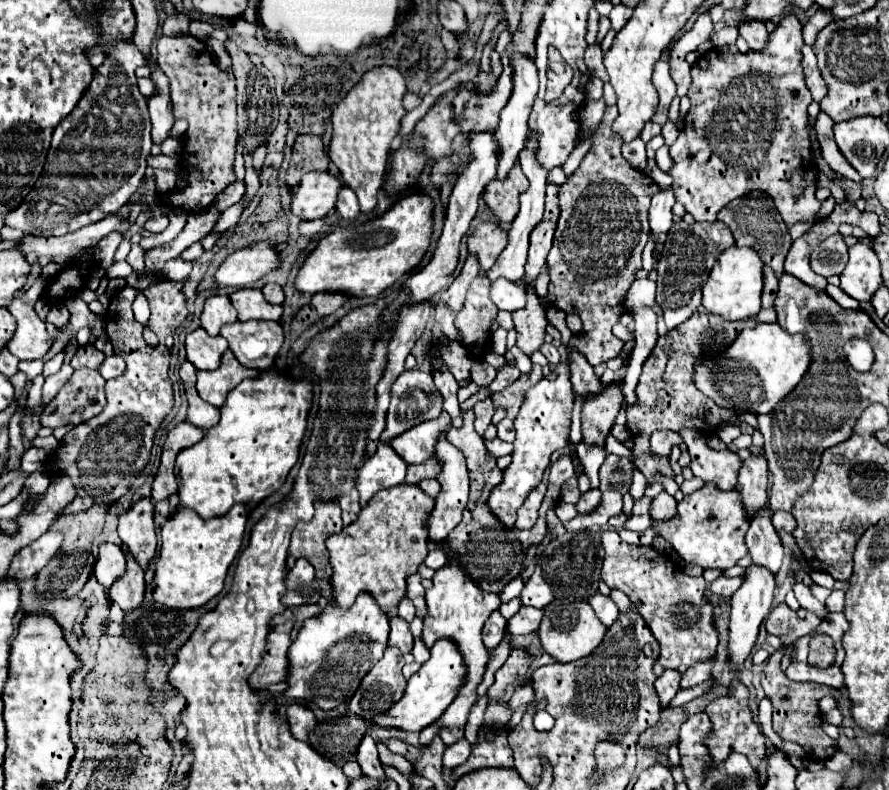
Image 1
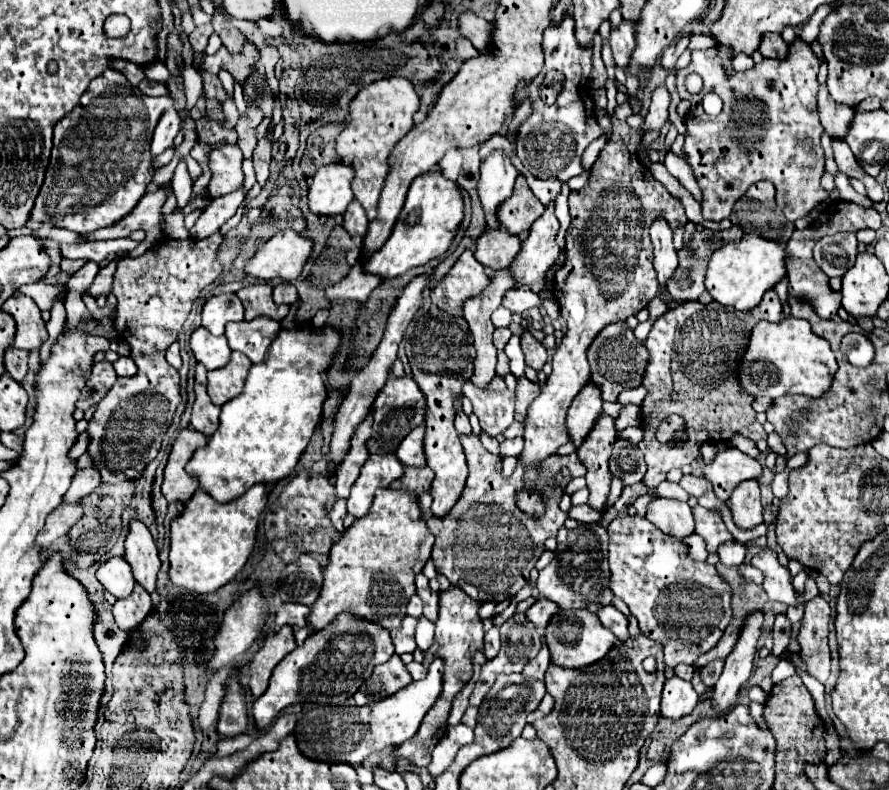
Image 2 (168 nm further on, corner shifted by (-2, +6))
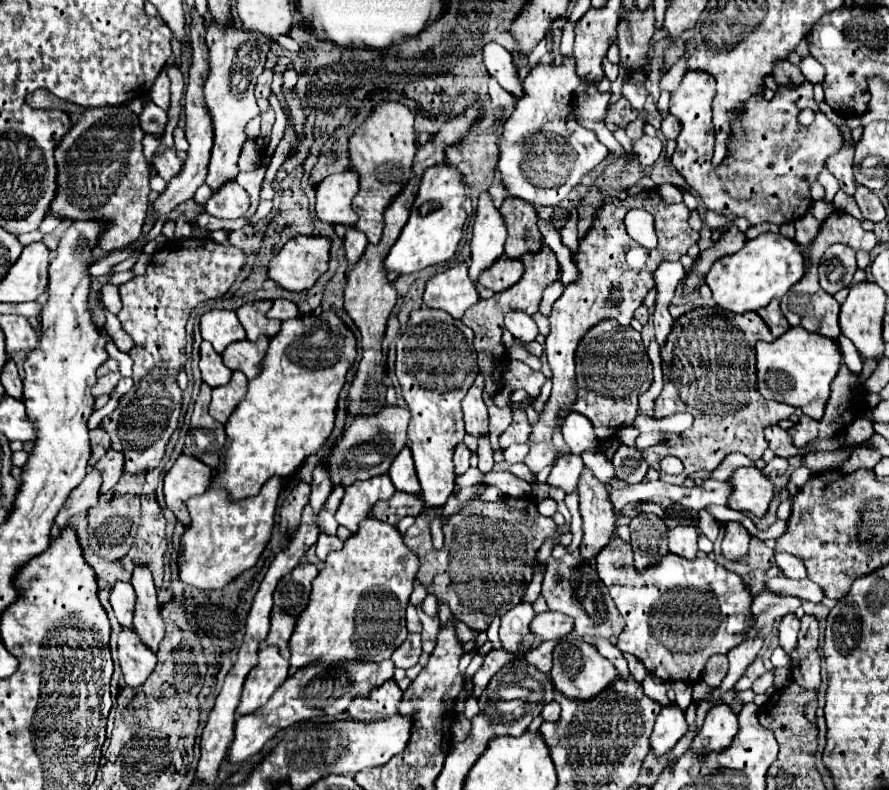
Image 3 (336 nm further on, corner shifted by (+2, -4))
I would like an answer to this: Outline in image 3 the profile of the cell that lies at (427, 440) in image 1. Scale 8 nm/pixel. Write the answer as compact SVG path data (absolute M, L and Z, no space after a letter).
M408 447L398 453L398 457L394 459L388 475L390 475L390 479L392 479L392 483L394 483L394 487L396 487L398 491L402 491L402 493L412 493L412 495L420 493L418 477L416 477L416 473L414 473L414 461L412 461L412 457L410 457L410 449L408 449Z

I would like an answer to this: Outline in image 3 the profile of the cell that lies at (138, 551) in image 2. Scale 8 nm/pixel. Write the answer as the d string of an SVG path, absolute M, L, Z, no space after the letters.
M136 569L132 577L136 589L136 613L134 613L134 631L140 641L156 653L160 641L164 639L164 621L160 615L160 603L156 601L156 589L152 573L148 569Z

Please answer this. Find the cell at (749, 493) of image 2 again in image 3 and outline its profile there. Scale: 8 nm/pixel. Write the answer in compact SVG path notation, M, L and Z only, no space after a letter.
M726 523L726 535L722 541L722 555L728 561L740 561L748 555L750 533L740 523Z

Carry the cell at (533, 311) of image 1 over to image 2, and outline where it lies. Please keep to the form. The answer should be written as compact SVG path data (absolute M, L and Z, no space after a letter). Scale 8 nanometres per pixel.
M524 329L520 339L522 339L522 351L526 355L526 365L540 371L542 365L546 363L546 349L544 349L542 341L538 341L528 329Z

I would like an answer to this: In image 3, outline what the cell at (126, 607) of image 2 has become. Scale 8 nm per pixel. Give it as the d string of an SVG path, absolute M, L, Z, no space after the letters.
M124 629L118 637L118 657L128 687L140 687L156 667L156 655L138 641L134 629Z

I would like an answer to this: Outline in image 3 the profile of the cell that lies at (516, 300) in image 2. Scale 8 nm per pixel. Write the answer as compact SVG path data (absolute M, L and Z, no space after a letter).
M508 313L506 315L506 329L522 343L534 341L540 333L534 319L526 313Z

